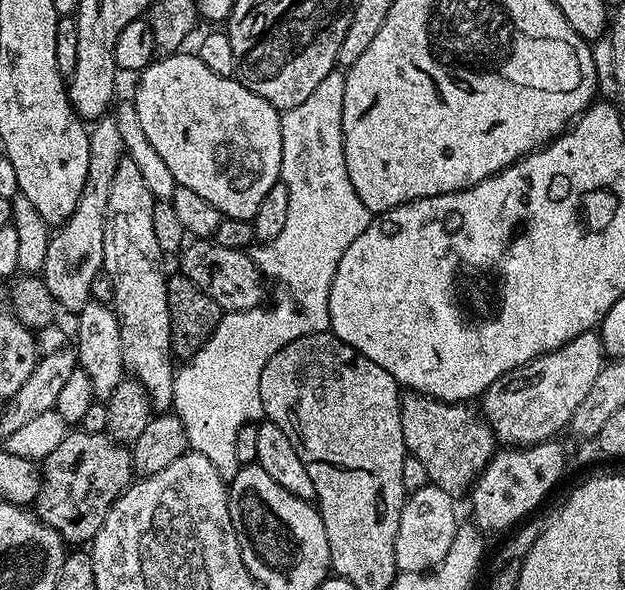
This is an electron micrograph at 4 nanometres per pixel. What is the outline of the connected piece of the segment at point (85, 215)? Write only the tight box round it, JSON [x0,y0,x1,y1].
[42,117,126,313]

